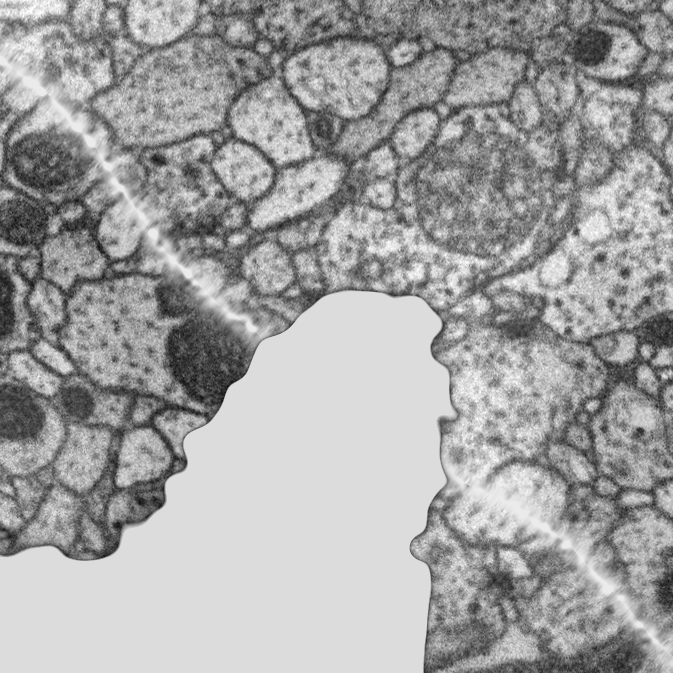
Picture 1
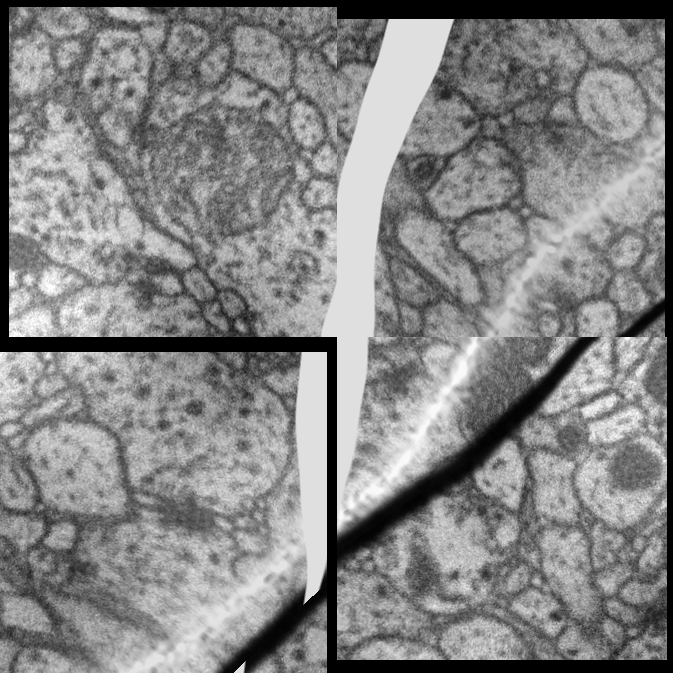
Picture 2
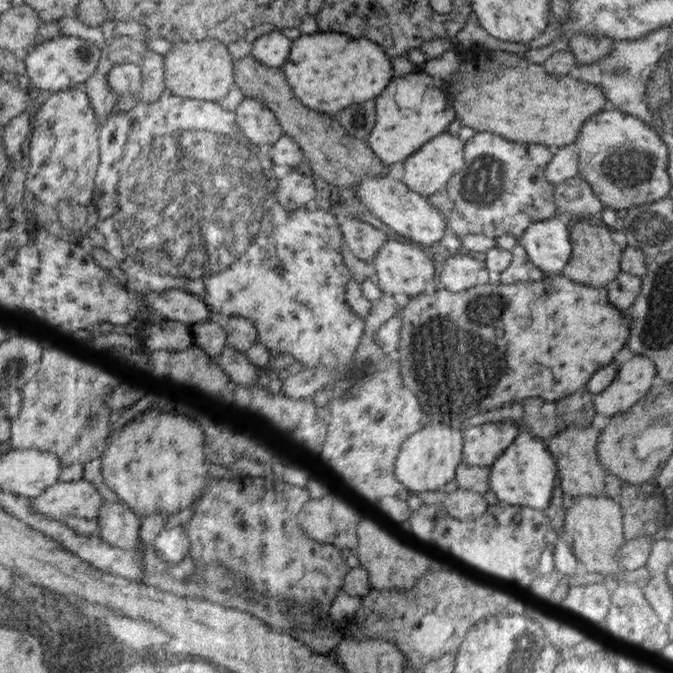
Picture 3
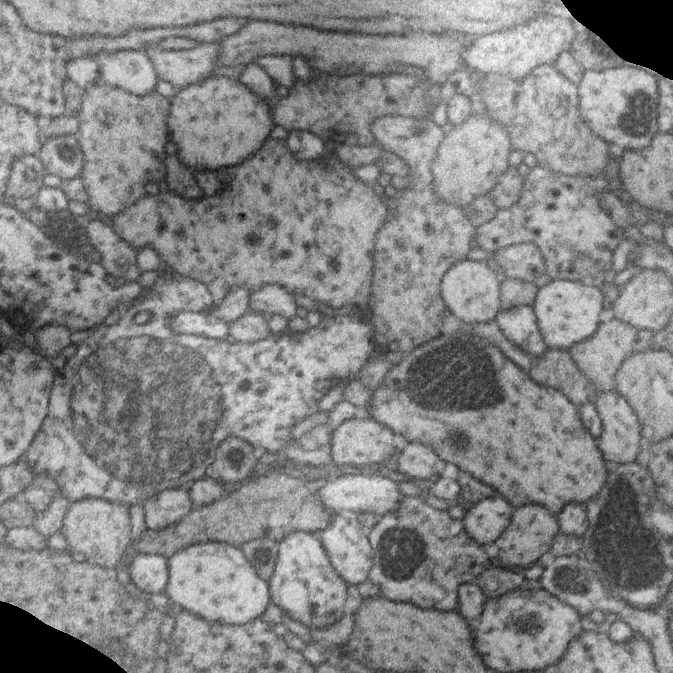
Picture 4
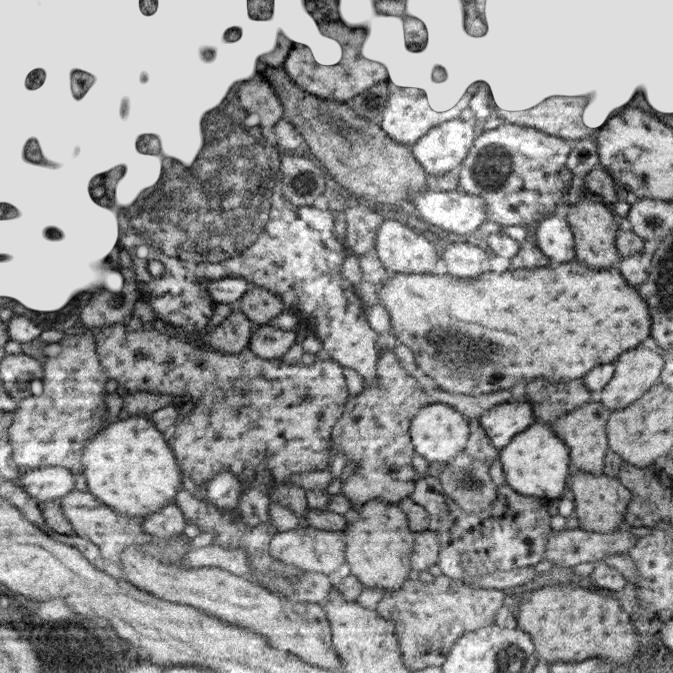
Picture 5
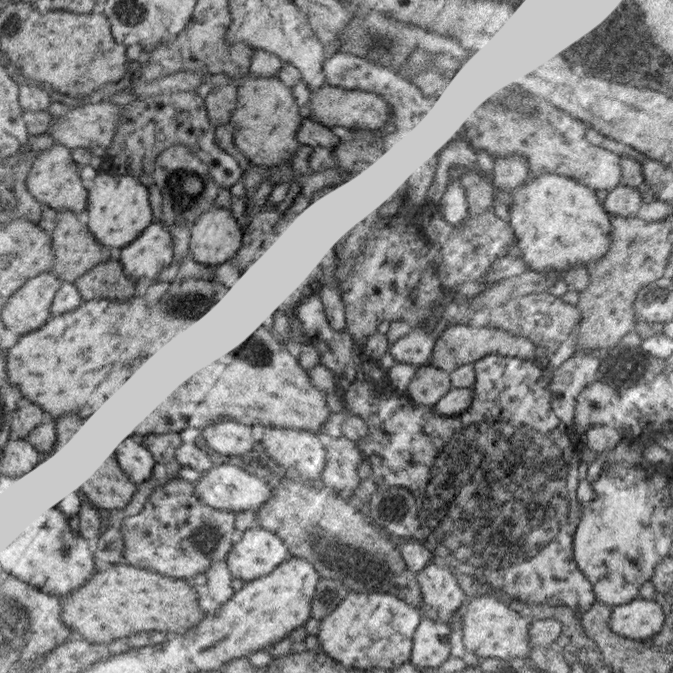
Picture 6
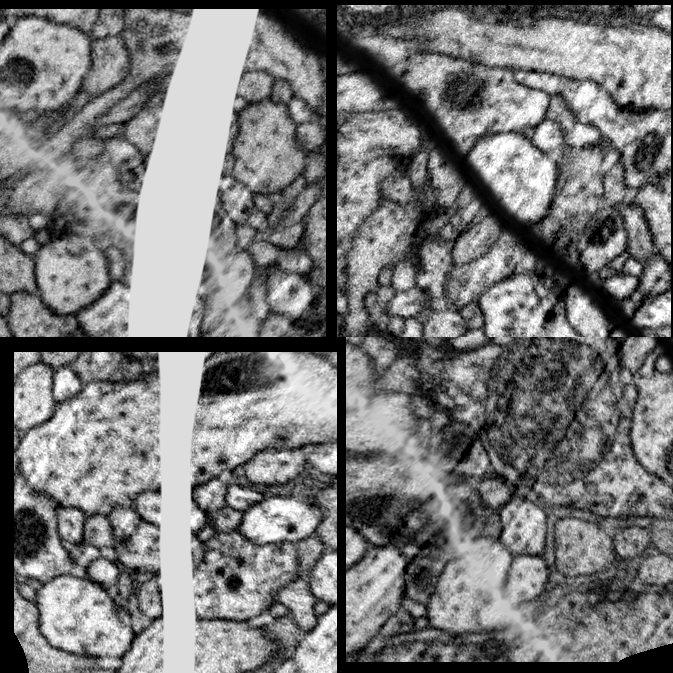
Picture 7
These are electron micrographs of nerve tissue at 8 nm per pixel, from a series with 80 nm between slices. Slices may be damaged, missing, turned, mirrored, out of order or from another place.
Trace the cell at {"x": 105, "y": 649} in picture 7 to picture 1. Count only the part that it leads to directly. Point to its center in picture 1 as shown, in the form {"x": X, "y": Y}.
{"x": 51, "y": 154}

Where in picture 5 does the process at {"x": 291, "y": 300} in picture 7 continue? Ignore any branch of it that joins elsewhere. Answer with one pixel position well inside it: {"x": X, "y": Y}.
{"x": 193, "y": 184}

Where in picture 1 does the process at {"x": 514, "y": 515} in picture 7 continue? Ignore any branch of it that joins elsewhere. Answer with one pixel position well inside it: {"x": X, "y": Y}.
{"x": 416, "y": 130}

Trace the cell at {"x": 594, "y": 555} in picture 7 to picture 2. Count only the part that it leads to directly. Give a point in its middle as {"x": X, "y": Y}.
{"x": 259, "y": 53}

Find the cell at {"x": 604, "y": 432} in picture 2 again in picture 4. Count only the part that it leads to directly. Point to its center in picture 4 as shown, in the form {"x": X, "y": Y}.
{"x": 620, "y": 436}

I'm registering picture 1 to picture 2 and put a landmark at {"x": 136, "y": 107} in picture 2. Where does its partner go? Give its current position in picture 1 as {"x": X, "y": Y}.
{"x": 579, "y": 157}

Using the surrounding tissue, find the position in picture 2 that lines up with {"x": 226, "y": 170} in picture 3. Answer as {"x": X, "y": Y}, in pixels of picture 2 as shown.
{"x": 262, "y": 152}

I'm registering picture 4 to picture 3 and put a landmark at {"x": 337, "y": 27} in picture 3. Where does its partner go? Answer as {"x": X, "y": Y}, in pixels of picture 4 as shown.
{"x": 200, "y": 621}

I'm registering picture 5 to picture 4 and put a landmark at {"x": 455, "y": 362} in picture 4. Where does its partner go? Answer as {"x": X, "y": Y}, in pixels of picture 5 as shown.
{"x": 455, "y": 366}

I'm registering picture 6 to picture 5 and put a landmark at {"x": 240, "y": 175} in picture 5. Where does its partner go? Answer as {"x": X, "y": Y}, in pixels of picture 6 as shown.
{"x": 458, "y": 510}

